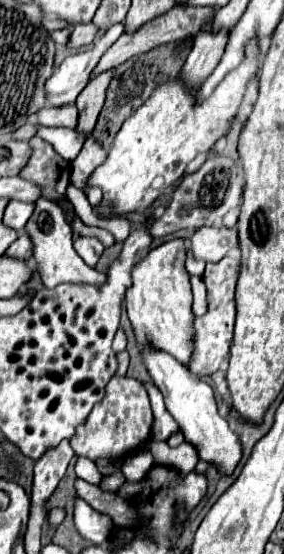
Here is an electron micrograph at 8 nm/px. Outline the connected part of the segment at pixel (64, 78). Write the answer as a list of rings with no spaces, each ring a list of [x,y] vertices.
[[[122,23],[112,25],[108,33],[102,37],[102,41],[96,43],[94,49],[66,57],[62,65],[54,69],[54,73],[46,79],[46,105],[60,107],[74,103],[78,93],[86,87],[90,71],[94,69],[106,47],[110,47],[110,43],[114,43],[122,33],[124,33]]]

